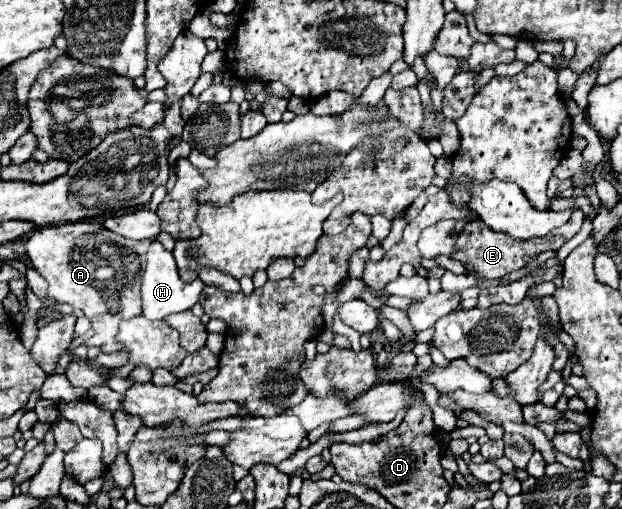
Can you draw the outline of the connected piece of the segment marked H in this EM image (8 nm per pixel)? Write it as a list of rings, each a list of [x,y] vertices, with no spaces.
[[[152,241],[150,249],[146,253],[146,269],[144,269],[142,285],[140,285],[140,291],[142,291],[142,315],[146,319],[158,321],[158,319],[164,319],[164,317],[168,317],[172,313],[192,309],[192,305],[198,301],[198,297],[202,293],[202,287],[204,287],[204,283],[200,279],[184,283],[178,277],[178,269],[176,269],[172,253],[166,251],[160,241]]]

